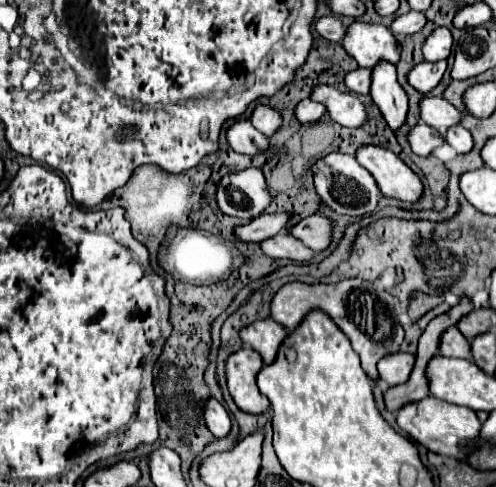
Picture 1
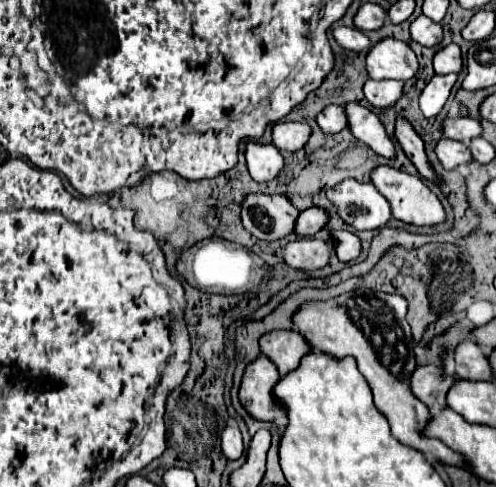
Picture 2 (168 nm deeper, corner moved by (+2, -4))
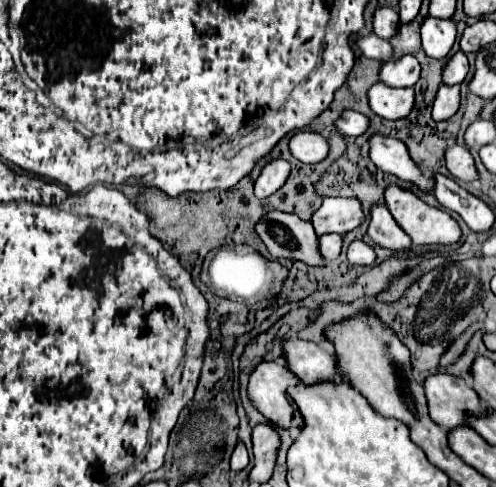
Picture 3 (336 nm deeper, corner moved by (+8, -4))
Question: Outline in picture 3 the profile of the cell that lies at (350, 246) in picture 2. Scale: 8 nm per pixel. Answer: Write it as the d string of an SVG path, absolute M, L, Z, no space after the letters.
M352 241L348 247L348 261L352 265L372 265L376 259L374 249L370 245L366 245L364 241Z

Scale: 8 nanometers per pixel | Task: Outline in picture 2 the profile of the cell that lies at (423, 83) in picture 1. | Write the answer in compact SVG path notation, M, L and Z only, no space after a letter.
M454 73L452 75L434 75L430 79L430 83L424 87L424 91L420 95L420 109L422 109L424 117L428 117L428 119L436 117L444 109L456 79L458 77Z

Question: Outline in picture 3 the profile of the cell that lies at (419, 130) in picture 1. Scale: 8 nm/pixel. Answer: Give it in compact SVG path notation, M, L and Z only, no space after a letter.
M464 145L448 147L444 157L446 157L446 169L450 171L452 177L466 181L466 183L472 179L478 179L478 173L474 167L474 157L470 155L470 151Z

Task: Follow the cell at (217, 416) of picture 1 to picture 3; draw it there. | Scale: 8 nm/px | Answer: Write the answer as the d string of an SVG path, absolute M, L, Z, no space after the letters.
M238 441L234 447L234 453L232 453L232 459L230 459L230 467L232 467L232 471L240 471L246 465L248 465L248 451L246 451L244 443Z

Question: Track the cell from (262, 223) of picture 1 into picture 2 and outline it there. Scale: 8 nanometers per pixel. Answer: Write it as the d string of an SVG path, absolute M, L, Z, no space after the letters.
M310 207L300 213L300 217L296 221L296 235L298 237L312 237L320 229L324 229L328 225L328 221L330 221L330 215L324 209Z

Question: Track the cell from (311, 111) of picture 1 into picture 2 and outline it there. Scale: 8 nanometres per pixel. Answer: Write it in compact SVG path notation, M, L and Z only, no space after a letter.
M330 105L328 109L324 109L318 115L318 125L322 127L324 133L340 133L342 129L348 129L348 121L346 121L346 109L338 107L338 105Z

